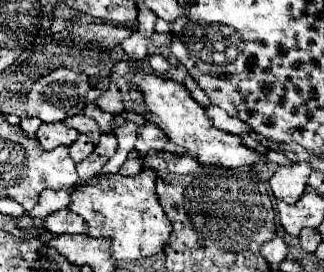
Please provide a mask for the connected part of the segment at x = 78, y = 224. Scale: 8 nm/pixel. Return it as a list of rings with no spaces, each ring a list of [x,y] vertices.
[[[58,210],[58,212],[50,214],[44,220],[44,226],[52,234],[84,234],[84,232],[88,232],[82,218],[78,218],[76,214],[70,214],[70,210]]]

